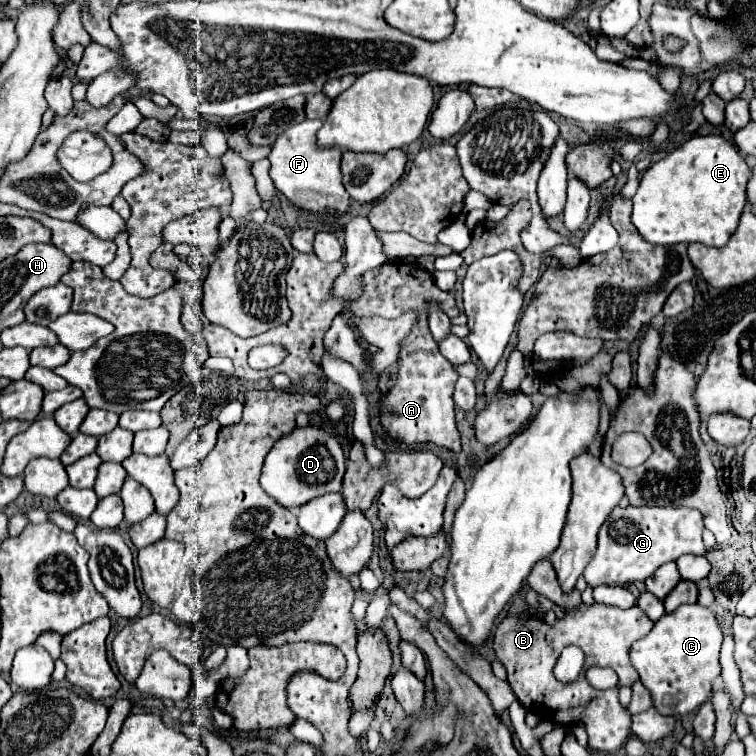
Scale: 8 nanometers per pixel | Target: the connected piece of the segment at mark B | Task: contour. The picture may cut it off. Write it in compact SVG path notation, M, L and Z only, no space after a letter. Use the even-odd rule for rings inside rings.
M580 605L572 611L564 611L562 619L556 619L554 625L548 625L536 617L522 617L520 613L506 617L496 633L494 633L494 651L498 661L508 671L508 683L516 695L516 699L542 717L542 721L552 721L558 725L574 725L584 723L588 733L588 747L592 751L600 753L614 753L618 751L628 735L632 725L632 715L620 705L618 701L618 689L630 687L634 681L638 681L636 671L632 669L628 651L630 645L638 639L642 639L654 623L640 611L640 607L620 609L612 605ZM566 645L578 645L586 653L586 665L578 681L564 685L556 681L552 669L560 657L560 651ZM588 667L610 667L618 673L618 687L596 691L586 681L586 669Z

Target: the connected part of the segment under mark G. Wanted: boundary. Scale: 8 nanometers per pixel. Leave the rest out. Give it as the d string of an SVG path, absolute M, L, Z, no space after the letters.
M644 505L640 507L616 507L604 521L598 533L598 547L594 559L584 569L588 585L624 585L644 581L660 565L676 561L684 553L704 555L702 543L702 515L690 507Z

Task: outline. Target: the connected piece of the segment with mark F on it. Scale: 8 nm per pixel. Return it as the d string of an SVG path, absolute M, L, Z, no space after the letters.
M304 119L302 123L290 127L284 131L272 145L270 153L270 177L280 193L286 195L286 199L306 211L320 211L320 209L334 209L338 213L344 213L350 205L350 195L346 193L342 185L342 173L340 173L340 157L342 151L338 147L330 149L318 149L316 147L316 131L320 129L322 121L310 121Z

